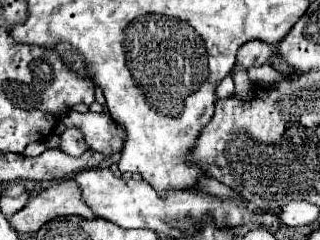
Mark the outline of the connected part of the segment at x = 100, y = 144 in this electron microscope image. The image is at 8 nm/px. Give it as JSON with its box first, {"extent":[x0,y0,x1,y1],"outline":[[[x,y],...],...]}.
{"extent":[61,111,123,155],"outline":[[[69,111],[61,121],[65,127],[75,127],[83,133],[89,151],[111,155],[115,151],[121,151],[123,147],[123,131],[115,127],[115,121],[107,113],[95,115]]]}

